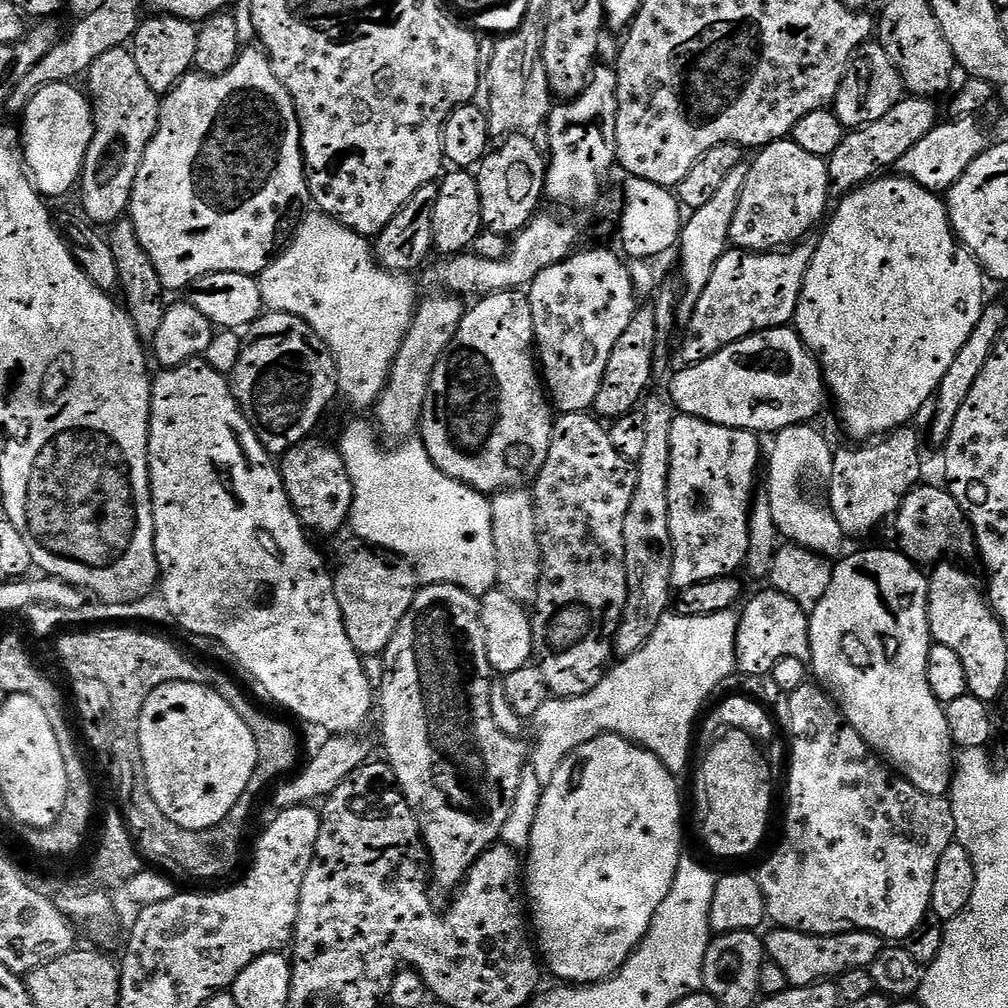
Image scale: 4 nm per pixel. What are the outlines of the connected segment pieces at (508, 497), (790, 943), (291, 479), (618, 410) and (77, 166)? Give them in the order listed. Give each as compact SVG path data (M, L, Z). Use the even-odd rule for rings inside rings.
M527 487L505 488L503 492L495 493L490 503L499 587L511 594L519 604L535 605L540 589L540 547L536 541L536 508L532 504L531 491Z
M773 927L771 931L766 936L767 959L778 962L793 988L828 982L855 968L868 969L886 946L884 937L873 932L839 932L837 936L815 936L789 928Z
M317 438L303 440L289 452L279 457L280 477L290 498L292 508L300 523L309 533L321 532L332 536L340 527L349 523L352 514L352 483L346 462L340 457L339 447L323 444Z
M650 306L637 307L630 324L614 345L602 375L594 412L601 421L611 422L633 411L645 399L648 387L654 379L654 342L658 340L658 328L654 322L655 312Z
M72 82L48 84L38 89L22 109L24 162L36 191L45 198L64 196L79 185L80 171L84 168L84 159L96 132L89 97L83 91L80 93L76 86Z

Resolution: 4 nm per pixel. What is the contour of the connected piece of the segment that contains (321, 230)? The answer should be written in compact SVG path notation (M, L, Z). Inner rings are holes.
M312 210L301 222L292 245L286 248L258 277L265 309L294 314L306 321L334 358L339 395L345 396L356 408L371 409L388 384L392 363L402 346L402 338L406 338L410 330L412 315L416 313L418 295L412 285L413 277L383 268L376 259L373 245L365 237L319 210Z

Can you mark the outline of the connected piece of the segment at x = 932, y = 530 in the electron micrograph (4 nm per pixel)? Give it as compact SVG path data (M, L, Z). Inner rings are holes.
M924 482L912 488L910 494L906 494L902 506L896 511L890 527L896 531L895 547L920 566L932 566L945 558L977 555L976 540L972 536L968 519L944 486L935 488L934 485Z

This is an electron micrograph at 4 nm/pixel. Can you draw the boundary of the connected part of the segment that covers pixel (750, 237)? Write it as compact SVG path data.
M790 138L768 144L755 156L756 161L748 164L746 182L738 198L738 210L734 210L734 222L730 222L730 241L737 249L754 253L787 249L799 244L829 211L827 159L809 154Z

